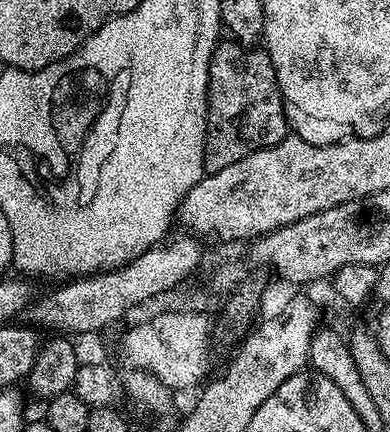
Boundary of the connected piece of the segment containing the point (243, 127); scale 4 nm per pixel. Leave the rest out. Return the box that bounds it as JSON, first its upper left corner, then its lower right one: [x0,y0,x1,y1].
[203,38,289,173]

